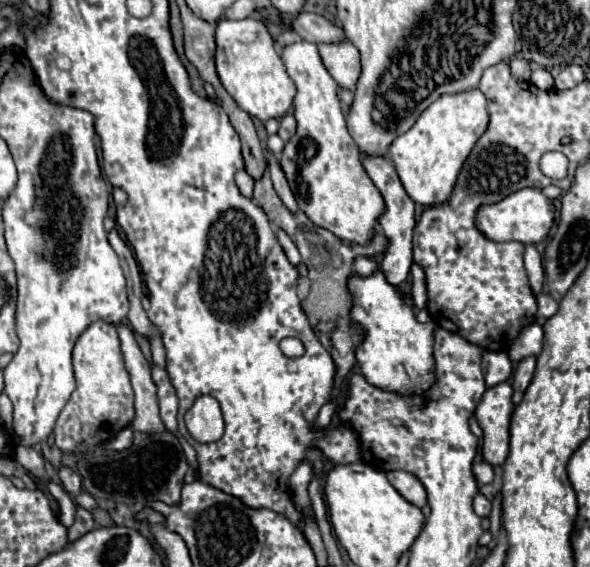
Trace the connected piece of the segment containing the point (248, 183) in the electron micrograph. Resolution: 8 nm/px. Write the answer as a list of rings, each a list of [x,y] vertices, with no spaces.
[[[244,169],[236,172],[235,182],[238,190],[240,190],[244,196],[248,196],[248,198],[252,197],[255,180],[251,176],[248,176],[248,173]]]

